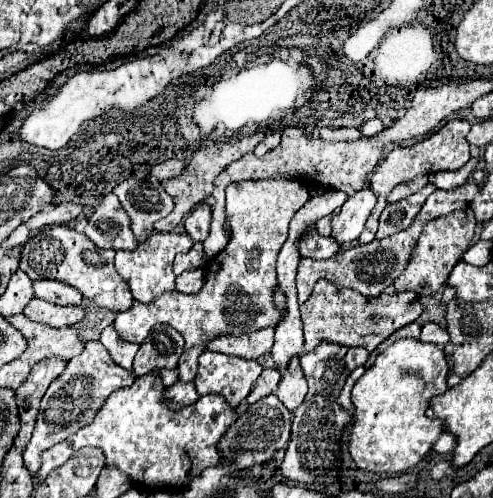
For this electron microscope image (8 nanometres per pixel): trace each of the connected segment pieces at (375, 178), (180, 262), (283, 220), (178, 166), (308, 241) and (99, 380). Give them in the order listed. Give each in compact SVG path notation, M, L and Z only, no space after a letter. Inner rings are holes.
M453 119L450 122L446 122L446 126L442 126L430 138L426 138L426 140L414 144L414 146L396 146L394 150L390 150L382 158L382 162L378 164L378 168L374 170L374 174L370 178L370 188L376 194L376 206L374 206L374 210L372 210L368 222L366 222L366 228L362 230L362 234L358 238L360 244L366 244L366 242L372 242L374 240L380 212L386 206L386 196L390 194L390 190L396 184L402 184L406 180L412 180L418 174L434 174L434 172L440 172L440 170L458 170L458 168L462 168L470 160L470 146L466 142L466 134L468 132L470 132L470 122L465 119ZM390 172L392 174L398 174L398 176L390 176Z
M194 244L190 252L177 254L173 261L173 272L176 276L180 276L183 272L196 270L202 266L202 258L204 258L204 250L202 244Z
M292 178L244 180L244 182L234 182L227 186L225 197L225 212L232 224L232 238L230 238L228 246L208 262L206 274L204 274L204 278L206 278L204 288L198 294L180 294L176 290L166 292L166 294L158 296L158 300L152 300L150 304L134 302L130 310L118 312L118 316L114 320L114 328L120 334L120 338L124 338L126 342L136 342L136 344L140 344L148 336L148 332L152 330L154 324L166 322L172 328L176 328L186 340L184 354L178 362L178 380L182 380L182 382L192 382L192 378L196 376L196 370L198 370L198 356L204 352L204 348L210 340L224 336L224 334L246 334L246 332L262 330L268 326L278 326L282 322L282 316L286 314L284 308L278 308L272 300L274 288L278 288L274 268L276 268L276 256L288 238L288 224L290 224L292 216L310 198L306 186Z
M174 158L174 160L166 160L166 162L162 162L162 164L156 164L150 174L156 176L160 182L166 182L166 180L170 180L170 178L174 178L174 176L180 176L184 168L186 168L186 162Z
M308 228L306 234L298 240L298 252L302 258L314 258L314 260L324 260L330 258L338 252L338 244L330 238L322 238L316 228Z
M86 342L84 352L74 356L68 362L66 370L50 384L48 392L42 398L32 438L24 450L24 462L26 462L28 472L36 474L40 464L42 464L42 452L44 450L66 440L70 434L78 432L84 424L90 424L94 420L96 412L108 400L108 396L114 390L132 386L132 382L134 382L134 376L128 370L116 366L112 362L108 350L100 342Z

